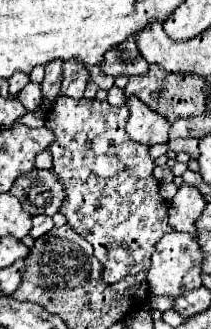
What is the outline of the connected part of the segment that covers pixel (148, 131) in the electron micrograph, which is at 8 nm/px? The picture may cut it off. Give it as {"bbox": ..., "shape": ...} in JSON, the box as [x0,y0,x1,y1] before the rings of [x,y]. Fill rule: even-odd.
{"bbox":[124,96,170,146],"shape":[[[126,96],[124,104],[128,106],[128,112],[130,112],[130,116],[126,120],[126,134],[132,140],[142,142],[146,146],[152,146],[158,142],[168,142],[170,122],[166,118],[158,116],[150,108],[146,108],[136,96]]]}

